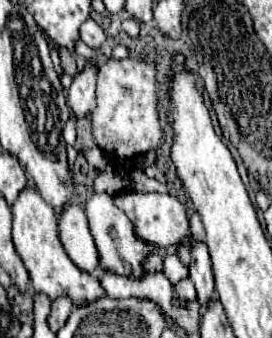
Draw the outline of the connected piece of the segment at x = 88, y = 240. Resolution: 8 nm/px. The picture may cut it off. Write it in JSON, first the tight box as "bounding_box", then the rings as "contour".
{"bounding_box":[58,205,100,273],"contour":[[[68,205],[58,225],[60,225],[60,241],[72,263],[86,273],[94,273],[100,267],[100,257],[94,245],[94,237],[88,229],[84,209],[78,205]]]}

